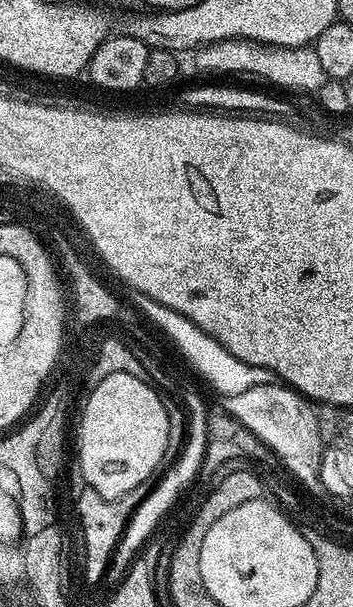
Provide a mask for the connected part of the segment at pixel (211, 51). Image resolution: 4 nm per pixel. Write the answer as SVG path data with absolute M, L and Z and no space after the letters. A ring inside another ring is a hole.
M225 39L219 43L209 43L193 52L194 63L202 71L211 71L214 75L234 75L239 71L242 75L259 75L278 87L287 87L290 91L310 91L317 93L326 79L324 69L320 69L313 46L308 47L273 47L268 43L256 43L252 39Z

